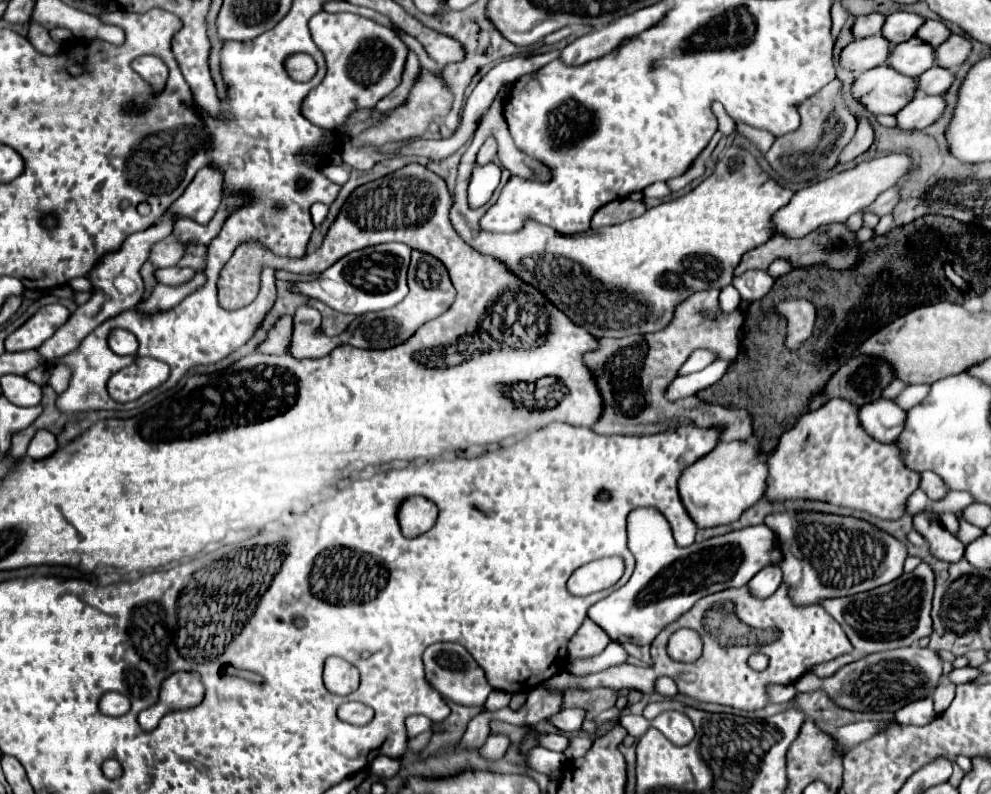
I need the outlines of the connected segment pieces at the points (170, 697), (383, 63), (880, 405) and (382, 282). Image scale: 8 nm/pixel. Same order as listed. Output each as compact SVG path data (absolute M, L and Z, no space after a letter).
M176 672L162 682L160 698L152 708L146 708L138 714L138 722L144 730L154 730L162 716L174 710L186 710L202 704L204 686L202 680L192 672Z
M318 12L312 22L312 40L320 44L326 58L326 78L302 102L302 114L316 126L338 130L344 118L356 108L374 108L380 98L390 94L402 78L408 48L388 28L356 14Z
M876 400L858 410L858 422L882 444L892 444L904 426L904 410L892 400Z
M398 242L356 250L340 258L336 264L332 264L316 280L296 282L294 290L310 298L318 298L320 302L342 314L360 316L366 312L386 310L402 302L404 296L408 294L406 272L410 264L410 252L412 250L406 244L398 244Z

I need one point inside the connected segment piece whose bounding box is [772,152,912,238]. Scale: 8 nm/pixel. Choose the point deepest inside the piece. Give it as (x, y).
(832, 200)

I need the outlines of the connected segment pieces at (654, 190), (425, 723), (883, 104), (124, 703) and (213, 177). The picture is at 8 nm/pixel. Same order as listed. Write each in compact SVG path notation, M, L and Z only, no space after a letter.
M666 182L652 184L652 186L646 188L646 192L644 192L646 198L662 198L662 196L668 196L668 194L670 194L670 188L666 186Z
M410 716L410 720L406 720L406 730L408 730L410 738L432 730L432 726L434 726L434 722L426 716Z
M884 64L858 74L852 84L852 96L872 114L896 114L914 98L914 94L916 94L916 80L902 76Z
M108 692L100 700L100 712L102 714L126 714L130 710L130 700L118 692Z
M202 168L184 194L168 210L170 216L192 216L198 224L208 224L222 204L222 176L210 168Z

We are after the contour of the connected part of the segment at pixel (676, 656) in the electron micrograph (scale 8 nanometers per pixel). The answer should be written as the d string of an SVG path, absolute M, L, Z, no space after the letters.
M682 628L670 636L666 652L672 660L694 662L702 654L702 638L692 628L690 630Z

